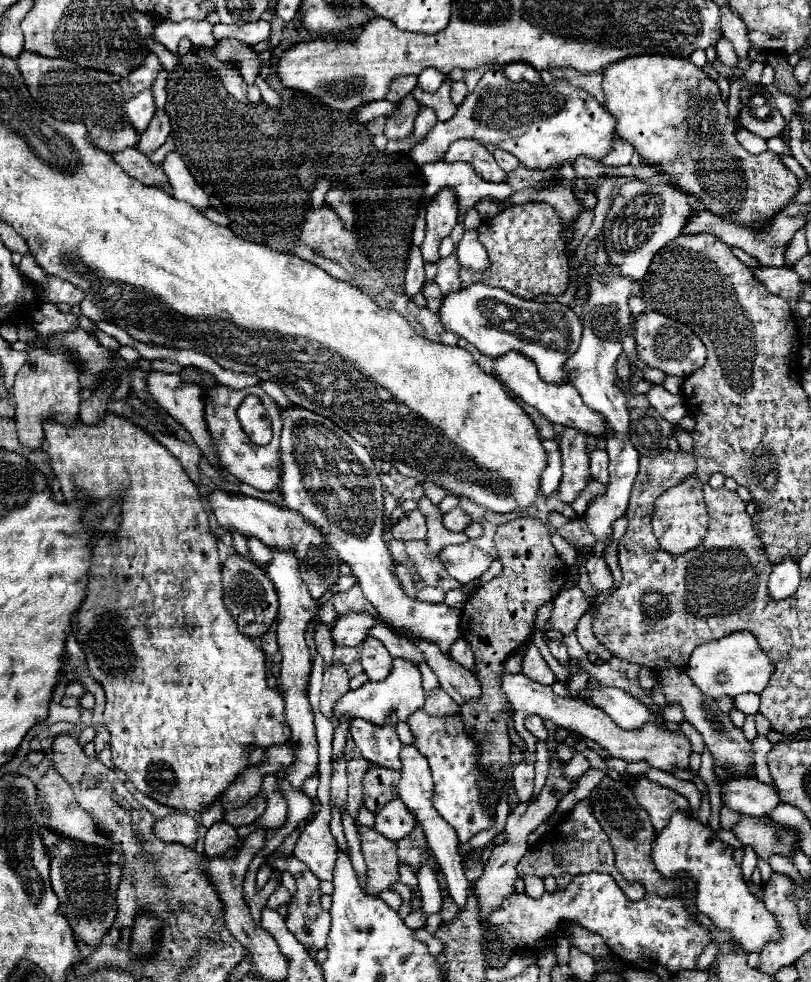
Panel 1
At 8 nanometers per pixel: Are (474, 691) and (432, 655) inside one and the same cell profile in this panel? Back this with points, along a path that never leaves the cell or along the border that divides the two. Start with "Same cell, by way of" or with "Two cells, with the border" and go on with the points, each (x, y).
Same cell, by way of (454, 676)

